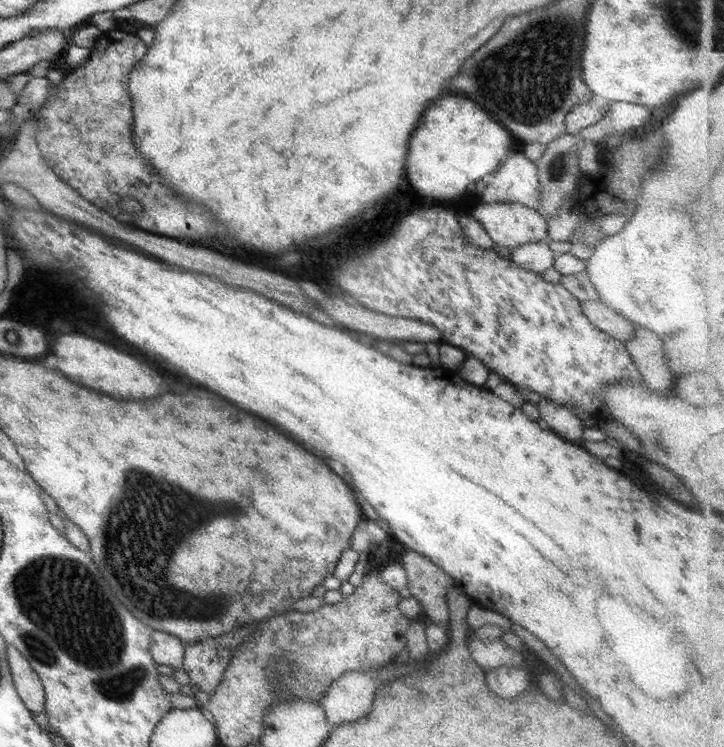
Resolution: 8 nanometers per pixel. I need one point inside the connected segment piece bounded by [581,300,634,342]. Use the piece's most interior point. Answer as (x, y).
(607, 320)

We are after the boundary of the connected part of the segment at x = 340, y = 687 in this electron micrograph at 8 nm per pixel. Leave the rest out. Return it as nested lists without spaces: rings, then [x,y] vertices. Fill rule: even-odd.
[[[352,670],[342,674],[319,700],[328,724],[338,726],[366,718],[373,709],[379,686],[380,683],[371,673]]]

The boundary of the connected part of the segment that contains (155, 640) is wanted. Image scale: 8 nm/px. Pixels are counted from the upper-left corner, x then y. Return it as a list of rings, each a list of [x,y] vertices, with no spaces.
[[[153,631],[150,652],[157,664],[180,670],[183,668],[186,644],[170,634]]]

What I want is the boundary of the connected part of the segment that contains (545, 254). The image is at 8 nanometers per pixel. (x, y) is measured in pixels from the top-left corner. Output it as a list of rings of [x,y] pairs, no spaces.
[[[547,241],[531,242],[512,250],[511,260],[524,270],[542,273],[553,264],[555,253]]]

